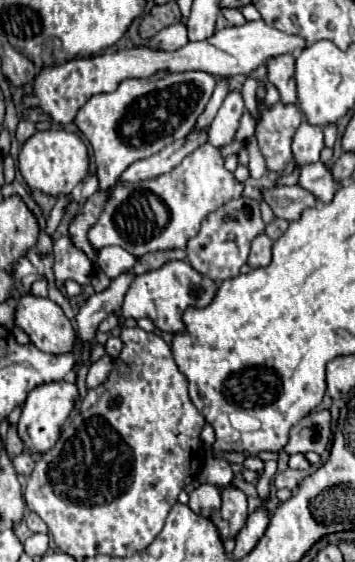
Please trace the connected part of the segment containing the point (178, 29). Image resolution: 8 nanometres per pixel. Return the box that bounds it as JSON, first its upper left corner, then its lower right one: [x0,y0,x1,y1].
[147,22,189,52]

